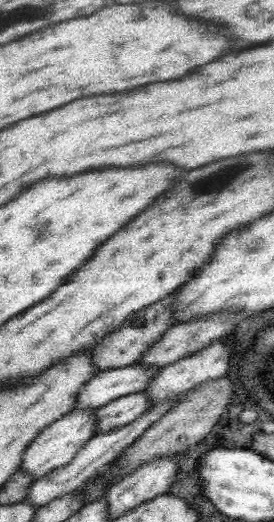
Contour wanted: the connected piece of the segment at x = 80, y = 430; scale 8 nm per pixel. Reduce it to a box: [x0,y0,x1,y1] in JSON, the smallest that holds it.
[18,409,95,482]

